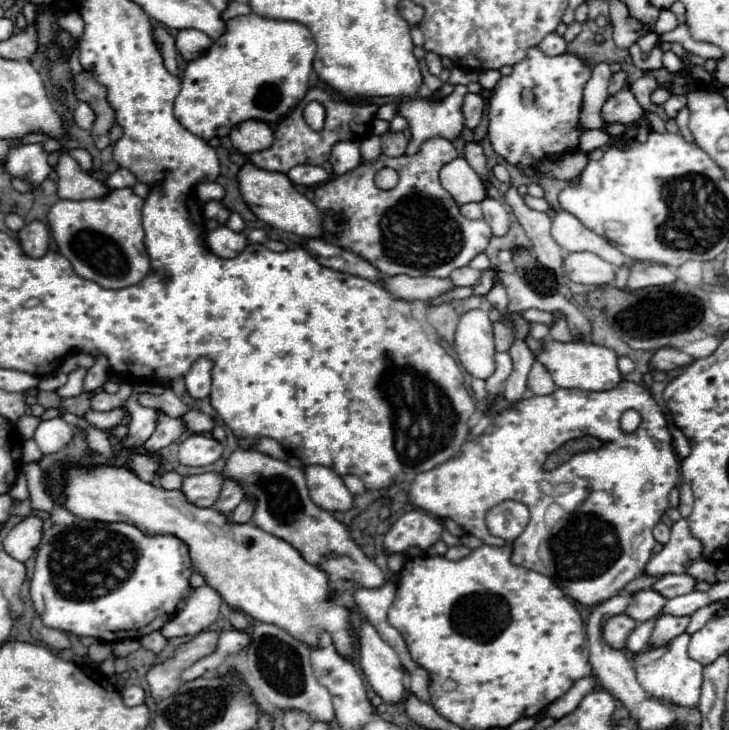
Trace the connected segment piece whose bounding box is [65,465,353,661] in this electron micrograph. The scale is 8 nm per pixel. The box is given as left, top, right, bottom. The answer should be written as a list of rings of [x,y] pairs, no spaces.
[[[105,465],[89,467],[89,469],[73,467],[67,471],[65,477],[67,477],[65,507],[73,515],[77,515],[81,519],[91,519],[91,521],[103,521],[103,523],[113,523],[113,521],[129,523],[147,535],[179,537],[189,549],[193,569],[205,577],[207,585],[211,589],[215,589],[229,607],[247,613],[255,621],[279,625],[283,631],[287,631],[295,639],[307,643],[311,649],[317,647],[321,633],[329,633],[333,637],[333,645],[335,645],[337,653],[341,657],[345,657],[347,661],[353,659],[353,637],[351,637],[351,625],[349,625],[351,611],[347,607],[339,605],[331,597],[333,589],[329,585],[327,573],[321,571],[319,567],[307,563],[301,557],[301,553],[295,547],[291,547],[287,541],[259,529],[255,523],[243,523],[243,525],[227,523],[227,517],[221,515],[219,511],[195,507],[185,499],[185,495],[181,491],[165,491],[161,487],[153,487],[123,467],[105,467]]]

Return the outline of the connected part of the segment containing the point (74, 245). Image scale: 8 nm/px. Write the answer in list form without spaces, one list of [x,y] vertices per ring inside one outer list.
[[[111,189],[101,199],[65,201],[59,199],[49,211],[49,227],[57,249],[65,255],[79,277],[99,283],[105,289],[137,285],[149,273],[149,255],[143,245],[141,207],[143,199],[133,189]]]

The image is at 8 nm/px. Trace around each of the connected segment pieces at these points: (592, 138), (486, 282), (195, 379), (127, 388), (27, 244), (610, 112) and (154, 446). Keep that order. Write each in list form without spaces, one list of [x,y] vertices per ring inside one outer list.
[[[593,129],[593,131],[583,131],[579,135],[579,151],[583,153],[591,153],[593,149],[599,149],[599,147],[605,147],[609,143],[609,135],[601,129]]]
[[[489,269],[489,271],[483,271],[481,281],[473,287],[473,289],[475,289],[475,295],[485,295],[495,283],[497,283],[497,281],[495,281],[495,273],[493,273],[491,269]]]
[[[201,357],[201,359],[197,359],[193,363],[193,367],[189,369],[189,373],[185,375],[185,387],[187,387],[187,393],[193,399],[205,399],[205,397],[209,397],[211,367],[213,367],[213,363],[209,359]]]
[[[121,383],[119,391],[115,395],[99,391],[99,393],[95,393],[91,397],[91,409],[95,409],[95,411],[111,411],[111,409],[123,407],[125,401],[129,399],[129,395],[131,395],[131,385],[127,385],[127,383]]]
[[[41,221],[27,223],[19,231],[19,241],[21,241],[23,251],[29,257],[43,257],[47,253],[47,247],[49,247],[49,229]]]
[[[625,87],[617,95],[609,97],[603,105],[601,117],[605,123],[633,123],[643,117],[643,109],[637,103],[635,95]]]
[[[157,411],[157,413],[159,413],[157,429],[143,445],[145,453],[157,453],[159,449],[171,445],[173,441],[177,441],[185,433],[185,425],[181,423],[181,419],[169,417],[165,411]]]

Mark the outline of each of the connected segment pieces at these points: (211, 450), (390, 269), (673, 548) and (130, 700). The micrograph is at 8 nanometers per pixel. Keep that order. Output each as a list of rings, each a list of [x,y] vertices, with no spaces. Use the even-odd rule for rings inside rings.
[[[189,435],[179,443],[181,465],[211,465],[223,455],[223,445],[211,435]]]
[[[429,139],[423,143],[417,155],[385,157],[375,163],[361,163],[345,175],[331,177],[315,189],[313,203],[323,213],[337,211],[347,217],[347,223],[335,223],[327,219],[325,233],[335,235],[331,241],[349,249],[371,265],[375,265],[385,277],[409,275],[409,277],[449,277],[457,267],[469,265],[469,261],[485,251],[491,229],[485,221],[471,221],[459,213],[453,197],[441,187],[439,171],[445,163],[457,159],[453,143],[447,139]],[[391,167],[399,173],[397,187],[383,191],[375,187],[373,177],[379,169]]]
[[[679,519],[671,525],[671,541],[649,559],[643,569],[643,575],[661,577],[667,573],[683,573],[687,563],[701,557],[701,543],[691,535],[689,525],[685,519]]]
[[[129,685],[121,691],[121,697],[123,697],[127,707],[135,707],[135,705],[141,705],[145,701],[145,691],[139,685]]]

